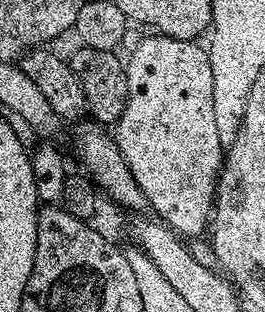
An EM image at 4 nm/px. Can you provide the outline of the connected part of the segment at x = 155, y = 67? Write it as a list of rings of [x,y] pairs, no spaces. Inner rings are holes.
[[[155,32],[148,36],[143,42],[143,46],[139,47],[138,52],[130,52],[125,62],[127,72],[127,103],[125,104],[125,112],[119,117],[117,123],[117,141],[119,143],[119,151],[125,156],[125,162],[129,164],[139,187],[147,196],[147,203],[150,209],[156,210],[158,217],[162,219],[166,225],[170,226],[176,234],[187,240],[195,240],[200,237],[199,234],[208,229],[209,223],[213,218],[213,203],[215,201],[215,191],[217,189],[217,179],[221,173],[221,167],[225,161],[225,147],[221,142],[221,136],[217,132],[217,120],[213,120],[213,68],[209,64],[209,56],[204,47],[199,47],[198,41],[177,40],[170,38],[164,34]]]

